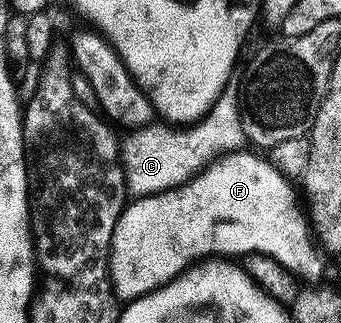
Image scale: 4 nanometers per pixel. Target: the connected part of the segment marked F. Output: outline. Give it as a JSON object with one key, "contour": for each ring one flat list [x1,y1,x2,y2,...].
{"contour":[[237,150,235,152,229,152,228,155,213,160,207,168,201,168,191,180,188,180,185,184,178,185,176,188,171,188,165,192,159,192,153,196,141,196,133,199,131,201,133,204,130,205,124,213,121,211,119,215,117,215,116,225,112,231,112,239,110,241,110,247,112,247,112,256,110,255,110,279,113,285,120,286,120,283,125,279,125,286,132,288,136,284,136,280,132,276,168,276,167,278,182,276,197,262,207,261,204,260,207,256,214,256,210,258,236,258,232,256,240,256,239,258,244,258,249,254,269,256,274,262,280,264,285,271,291,273,293,277,299,278,301,281,303,281,302,279,308,280,304,282,319,281,316,279,318,279,324,272,324,260,320,257,320,252,316,249,315,242,312,241,313,229,310,227,309,217,306,215,302,204,302,209,300,209,300,204,296,201,296,192,292,189,293,181,285,176,283,172,277,170,271,162,265,159,265,157,263,160,262,157,255,156,255,154,260,155,255,151,252,151,253,153,244,151,245,150]]}

